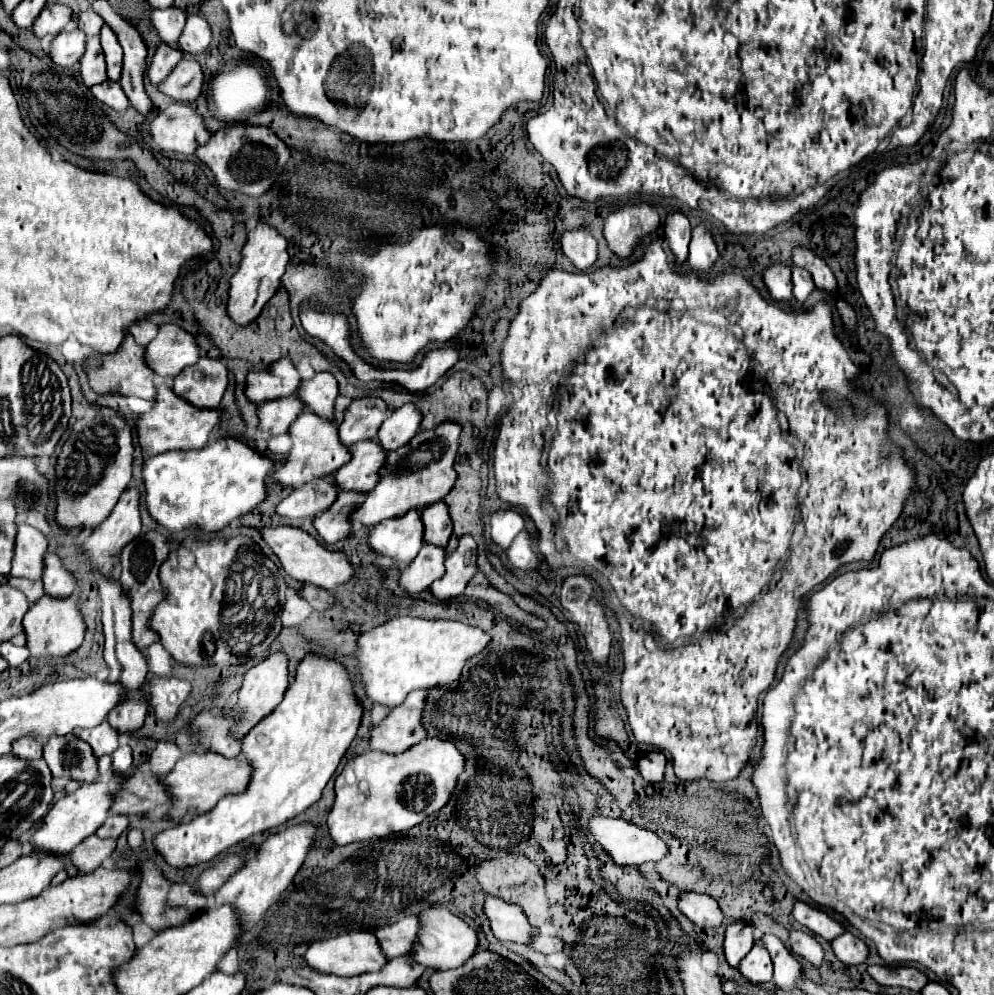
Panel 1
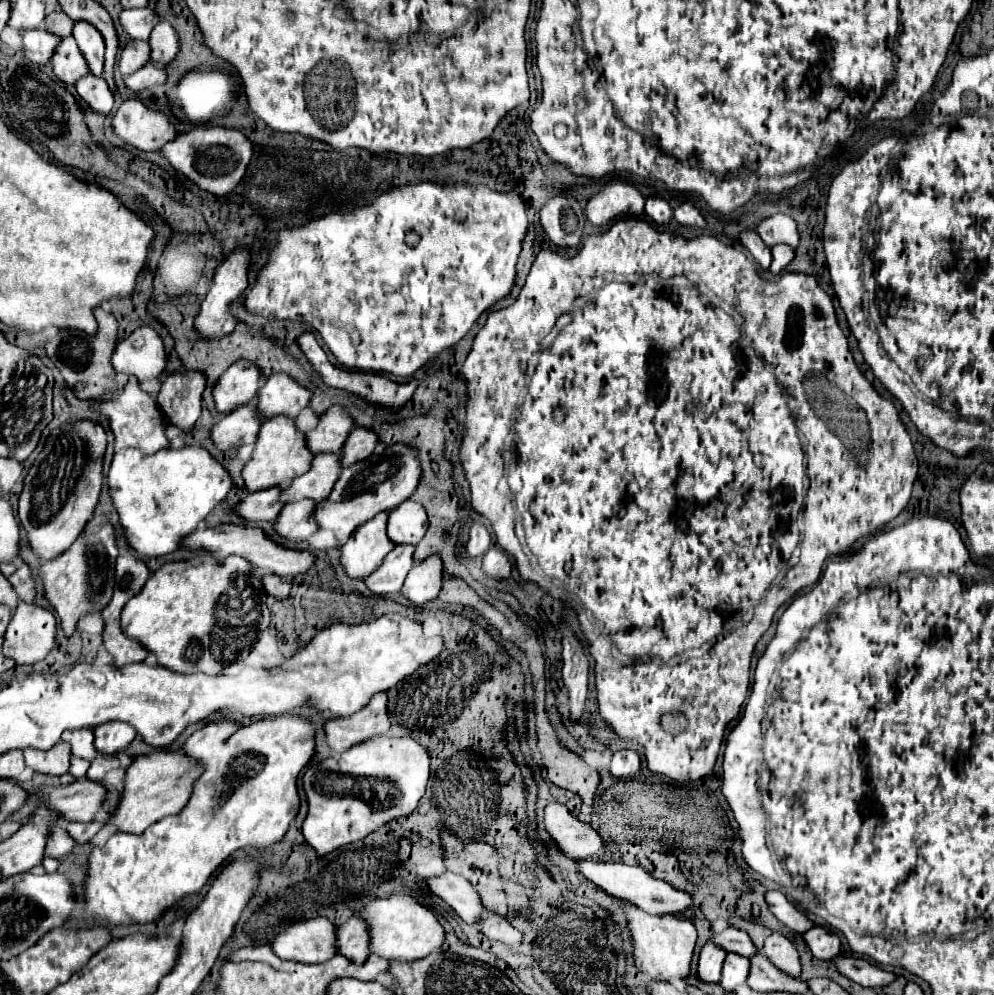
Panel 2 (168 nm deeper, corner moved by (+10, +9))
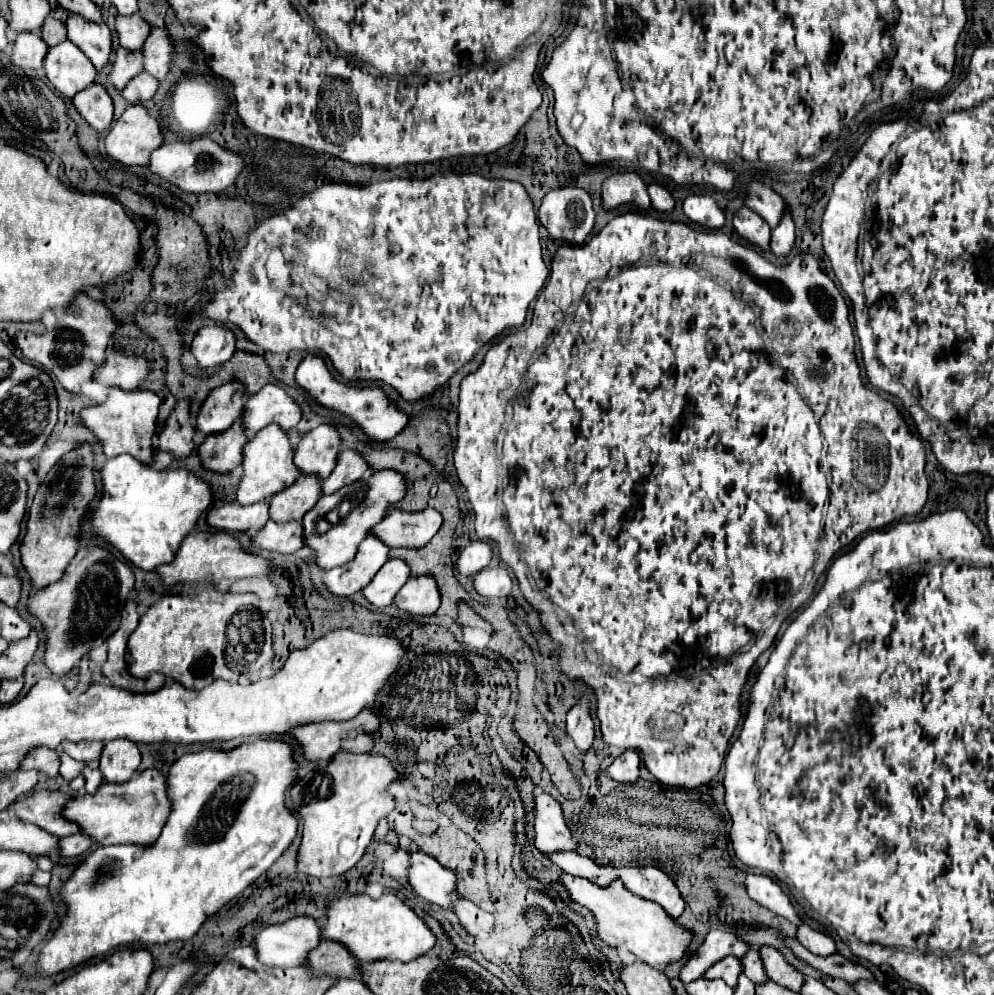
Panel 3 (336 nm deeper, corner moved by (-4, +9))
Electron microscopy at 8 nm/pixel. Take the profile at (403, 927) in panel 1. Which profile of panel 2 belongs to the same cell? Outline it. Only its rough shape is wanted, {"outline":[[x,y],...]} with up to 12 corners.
{"outline":[[361,919],[337,927],[337,953],[353,963],[369,955]]}

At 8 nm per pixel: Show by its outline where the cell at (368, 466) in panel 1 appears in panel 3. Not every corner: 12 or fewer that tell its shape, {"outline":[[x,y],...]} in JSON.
{"outline":[[301,475],[271,499],[271,519],[303,519],[321,499],[317,475]]}

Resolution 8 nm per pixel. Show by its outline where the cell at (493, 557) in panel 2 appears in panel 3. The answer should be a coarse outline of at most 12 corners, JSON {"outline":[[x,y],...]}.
{"outline":[[487,567],[475,577],[475,589],[487,599],[511,593],[511,573]]}

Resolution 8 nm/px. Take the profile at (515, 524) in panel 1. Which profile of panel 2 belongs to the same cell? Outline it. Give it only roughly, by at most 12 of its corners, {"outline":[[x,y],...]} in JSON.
{"outline":[[481,523],[469,529],[463,545],[467,557],[481,557],[491,545],[491,535]]}

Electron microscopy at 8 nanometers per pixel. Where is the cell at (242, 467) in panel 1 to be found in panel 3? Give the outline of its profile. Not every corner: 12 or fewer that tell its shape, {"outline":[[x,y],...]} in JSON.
{"outline":[[125,453],[101,475],[93,531],[129,563],[171,563],[213,503],[185,467]]}

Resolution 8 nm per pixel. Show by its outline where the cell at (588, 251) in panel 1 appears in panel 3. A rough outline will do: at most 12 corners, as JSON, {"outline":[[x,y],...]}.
{"outline":[[585,189],[543,197],[537,217],[551,237],[583,243],[595,221]]}

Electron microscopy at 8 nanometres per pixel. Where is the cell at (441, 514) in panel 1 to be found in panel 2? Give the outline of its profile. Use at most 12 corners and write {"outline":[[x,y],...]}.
{"outline":[[407,499],[389,511],[393,543],[417,545],[429,521],[419,503]]}

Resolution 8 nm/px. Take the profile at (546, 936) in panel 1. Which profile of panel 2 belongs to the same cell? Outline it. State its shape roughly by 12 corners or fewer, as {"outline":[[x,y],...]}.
{"outline":[[487,913],[479,931],[505,945],[519,945],[521,933],[507,917]]}

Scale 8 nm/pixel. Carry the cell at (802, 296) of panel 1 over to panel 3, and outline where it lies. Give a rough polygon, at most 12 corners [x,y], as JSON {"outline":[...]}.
{"outline":[[783,219],[771,233],[775,257],[787,257],[795,245],[795,223]]}

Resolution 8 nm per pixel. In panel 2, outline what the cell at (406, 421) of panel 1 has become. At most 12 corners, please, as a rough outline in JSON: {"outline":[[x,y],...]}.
{"outline":[[353,427],[341,449],[341,467],[367,459],[377,435]]}

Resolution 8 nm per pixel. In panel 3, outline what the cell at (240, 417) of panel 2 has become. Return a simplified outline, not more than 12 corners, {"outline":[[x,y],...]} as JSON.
{"outline":[[235,421],[199,445],[207,469],[227,473],[241,465],[245,425]]}

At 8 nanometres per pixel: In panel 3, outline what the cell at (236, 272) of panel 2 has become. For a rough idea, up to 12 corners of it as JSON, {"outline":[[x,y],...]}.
{"outline":[[223,325],[201,327],[191,351],[201,367],[231,359],[235,333]]}

